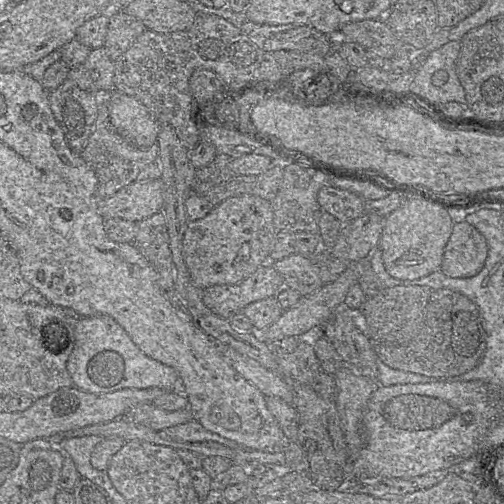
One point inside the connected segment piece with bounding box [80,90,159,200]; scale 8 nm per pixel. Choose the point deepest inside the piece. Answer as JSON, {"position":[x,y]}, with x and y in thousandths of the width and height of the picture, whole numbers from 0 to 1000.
{"position":[230,321]}

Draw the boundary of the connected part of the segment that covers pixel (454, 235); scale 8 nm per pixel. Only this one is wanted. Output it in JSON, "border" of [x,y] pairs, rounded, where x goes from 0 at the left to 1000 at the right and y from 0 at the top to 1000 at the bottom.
{"border":[[[905,438],[879,500],[873,536],[895,552],[933,552],[960,530],[966,506],[962,470],[925,438]]]}

